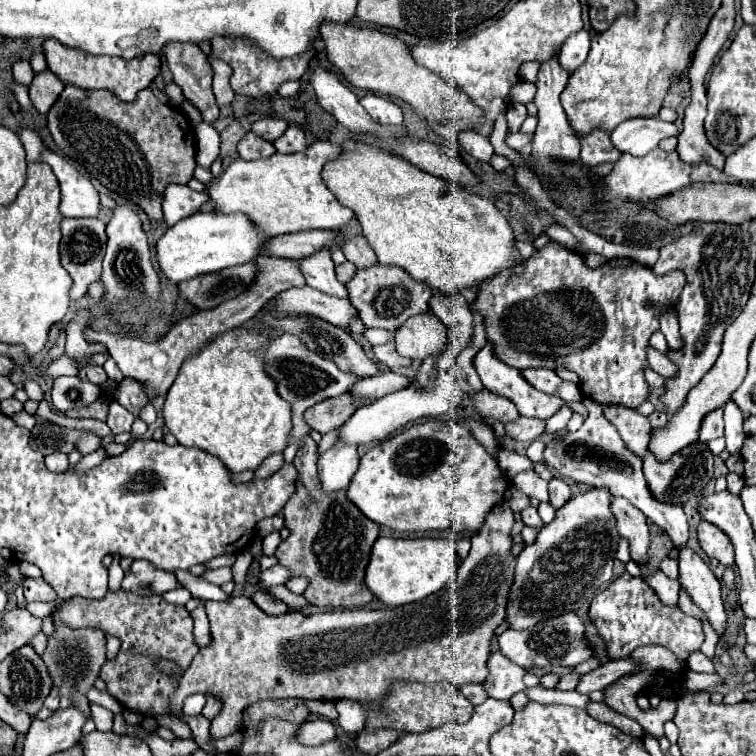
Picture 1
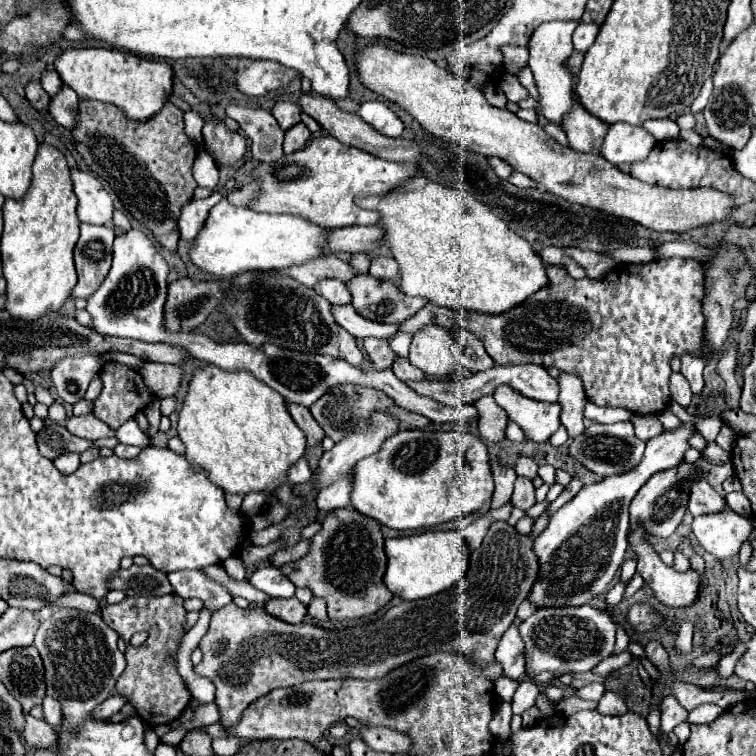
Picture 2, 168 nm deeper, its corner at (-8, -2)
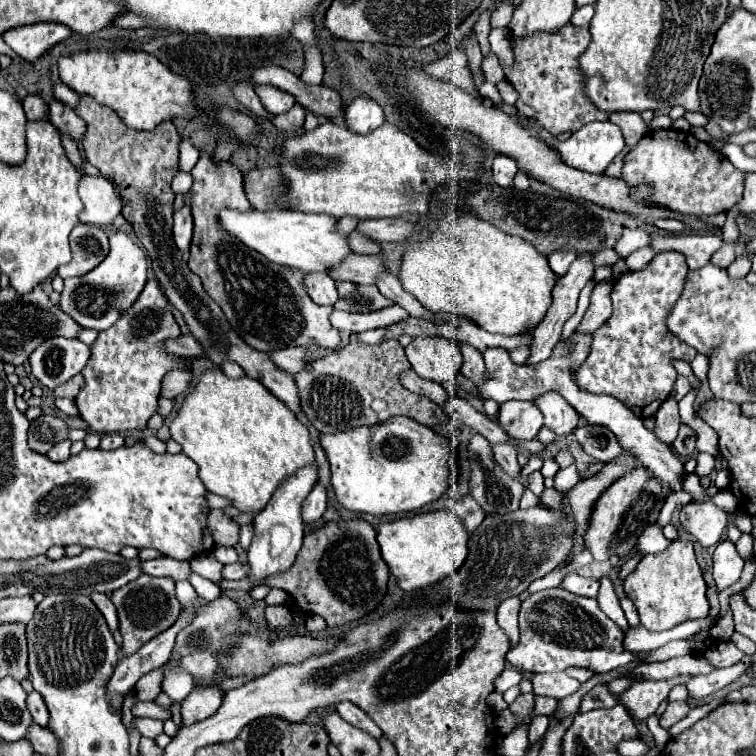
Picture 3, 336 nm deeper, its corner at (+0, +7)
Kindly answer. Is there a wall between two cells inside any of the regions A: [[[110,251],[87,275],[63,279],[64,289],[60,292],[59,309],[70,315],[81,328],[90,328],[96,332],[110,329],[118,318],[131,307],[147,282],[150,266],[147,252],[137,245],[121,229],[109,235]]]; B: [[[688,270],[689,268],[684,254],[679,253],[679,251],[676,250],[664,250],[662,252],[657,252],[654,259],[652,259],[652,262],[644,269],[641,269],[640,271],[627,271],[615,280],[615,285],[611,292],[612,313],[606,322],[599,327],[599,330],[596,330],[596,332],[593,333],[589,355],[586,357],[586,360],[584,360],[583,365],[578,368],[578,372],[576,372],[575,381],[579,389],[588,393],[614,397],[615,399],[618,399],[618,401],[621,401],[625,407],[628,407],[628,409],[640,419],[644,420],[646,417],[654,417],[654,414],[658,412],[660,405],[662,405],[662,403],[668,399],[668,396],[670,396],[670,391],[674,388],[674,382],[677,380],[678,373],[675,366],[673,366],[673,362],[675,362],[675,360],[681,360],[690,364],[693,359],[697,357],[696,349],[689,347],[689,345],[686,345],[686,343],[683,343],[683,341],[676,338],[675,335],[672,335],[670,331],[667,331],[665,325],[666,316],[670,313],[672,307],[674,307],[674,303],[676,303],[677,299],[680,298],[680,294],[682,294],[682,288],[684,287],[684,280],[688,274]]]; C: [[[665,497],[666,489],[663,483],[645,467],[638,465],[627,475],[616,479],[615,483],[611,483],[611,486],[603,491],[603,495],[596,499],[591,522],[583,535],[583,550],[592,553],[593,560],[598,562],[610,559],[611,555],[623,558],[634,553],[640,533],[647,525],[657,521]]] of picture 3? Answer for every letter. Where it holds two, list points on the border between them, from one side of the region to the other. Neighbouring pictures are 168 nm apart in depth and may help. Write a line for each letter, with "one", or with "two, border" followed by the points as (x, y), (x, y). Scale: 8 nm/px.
A: one
B: one
C: one

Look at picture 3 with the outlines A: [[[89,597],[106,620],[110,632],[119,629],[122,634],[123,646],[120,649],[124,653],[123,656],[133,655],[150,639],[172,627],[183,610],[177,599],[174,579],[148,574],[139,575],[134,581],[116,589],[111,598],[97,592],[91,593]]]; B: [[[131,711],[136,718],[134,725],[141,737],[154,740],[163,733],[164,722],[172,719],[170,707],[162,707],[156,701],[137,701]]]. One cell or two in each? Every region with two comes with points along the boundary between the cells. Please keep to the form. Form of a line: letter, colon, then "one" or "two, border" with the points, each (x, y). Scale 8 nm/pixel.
A: two, border (111, 598), (111, 602), (115, 606), (119, 628)
B: two, border (136, 718), (147, 715), (160, 719), (163, 722)

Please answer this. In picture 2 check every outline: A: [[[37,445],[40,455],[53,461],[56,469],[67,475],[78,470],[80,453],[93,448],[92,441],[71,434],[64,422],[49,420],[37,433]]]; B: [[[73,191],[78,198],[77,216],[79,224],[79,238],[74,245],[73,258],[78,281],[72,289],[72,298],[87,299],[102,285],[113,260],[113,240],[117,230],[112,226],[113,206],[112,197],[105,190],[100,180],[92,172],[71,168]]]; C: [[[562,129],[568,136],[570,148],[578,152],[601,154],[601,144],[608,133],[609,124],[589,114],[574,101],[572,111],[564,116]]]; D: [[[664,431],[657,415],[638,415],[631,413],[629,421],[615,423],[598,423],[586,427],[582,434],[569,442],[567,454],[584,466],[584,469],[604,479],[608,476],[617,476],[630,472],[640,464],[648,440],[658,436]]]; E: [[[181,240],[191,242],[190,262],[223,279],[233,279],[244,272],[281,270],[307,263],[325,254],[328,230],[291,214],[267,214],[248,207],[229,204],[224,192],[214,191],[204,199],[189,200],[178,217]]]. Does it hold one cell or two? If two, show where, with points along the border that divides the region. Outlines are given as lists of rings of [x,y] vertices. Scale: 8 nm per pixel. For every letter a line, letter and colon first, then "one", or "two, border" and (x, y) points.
A: two, border (79, 454), (77, 452), (64, 452), (52, 460)
B: two, border (81, 223), (96, 224), (111, 224)
C: one
D: two, border (628, 421), (633, 425), (634, 433), (644, 443)
E: two, border (223, 196), (209, 210), (203, 225), (192, 242)

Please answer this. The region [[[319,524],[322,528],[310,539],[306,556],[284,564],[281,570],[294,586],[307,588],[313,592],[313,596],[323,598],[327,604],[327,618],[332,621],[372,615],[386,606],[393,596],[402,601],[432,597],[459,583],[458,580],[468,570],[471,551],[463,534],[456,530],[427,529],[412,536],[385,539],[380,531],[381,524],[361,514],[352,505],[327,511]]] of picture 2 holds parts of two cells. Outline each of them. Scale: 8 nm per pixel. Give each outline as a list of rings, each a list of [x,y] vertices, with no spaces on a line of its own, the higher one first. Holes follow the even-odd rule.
[[[353,506],[327,511],[322,518],[320,532],[310,539],[310,548],[306,556],[281,567],[284,575],[294,586],[307,588],[313,596],[323,598],[327,604],[327,618],[341,621],[348,618],[367,617],[386,606],[393,598],[392,592],[384,585],[383,576],[386,570],[387,557],[384,551],[385,537],[380,531],[381,524],[358,512]]]
[[[436,528],[412,536],[386,538],[384,551],[387,557],[384,585],[393,596],[402,601],[432,597],[448,590],[456,582],[459,583],[458,580],[468,570],[471,556],[462,533],[456,530],[441,531]]]

